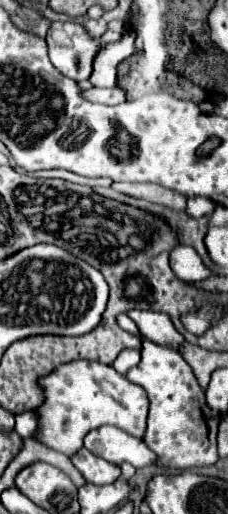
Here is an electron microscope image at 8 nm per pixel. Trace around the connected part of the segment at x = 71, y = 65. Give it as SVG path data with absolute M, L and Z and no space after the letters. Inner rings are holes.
M52 22L46 36L48 56L64 76L84 82L92 72L92 58L98 52L98 46L118 38L118 32L108 30L100 40L94 40L76 22Z

